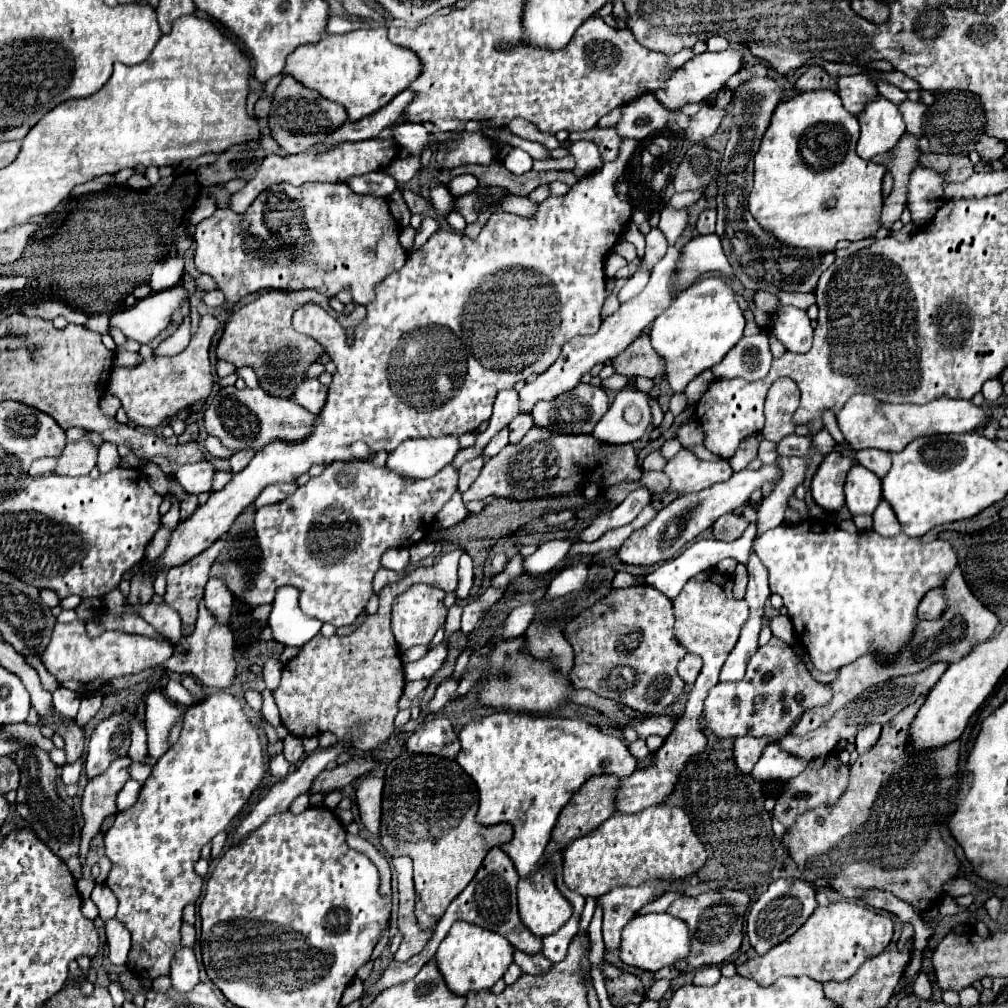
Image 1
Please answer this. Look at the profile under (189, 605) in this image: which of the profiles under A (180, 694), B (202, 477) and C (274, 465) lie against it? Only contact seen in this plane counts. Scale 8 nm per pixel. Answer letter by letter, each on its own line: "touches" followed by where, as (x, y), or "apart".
A: apart
B: apart
C: touches (194, 555)

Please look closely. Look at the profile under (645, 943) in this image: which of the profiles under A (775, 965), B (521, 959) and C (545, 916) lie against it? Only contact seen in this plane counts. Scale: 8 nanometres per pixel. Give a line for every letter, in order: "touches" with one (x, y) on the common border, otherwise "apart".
A: apart
B: apart
C: apart

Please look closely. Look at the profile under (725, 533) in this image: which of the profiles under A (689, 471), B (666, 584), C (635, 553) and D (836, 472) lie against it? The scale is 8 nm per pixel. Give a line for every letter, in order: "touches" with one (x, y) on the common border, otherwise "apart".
A: apart
B: touches (734, 539)
C: touches (720, 517)
D: apart

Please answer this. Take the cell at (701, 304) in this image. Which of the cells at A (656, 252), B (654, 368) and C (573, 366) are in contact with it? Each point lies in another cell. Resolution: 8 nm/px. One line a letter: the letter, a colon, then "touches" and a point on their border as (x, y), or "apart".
A: apart
B: touches (657, 353)
C: touches (661, 312)

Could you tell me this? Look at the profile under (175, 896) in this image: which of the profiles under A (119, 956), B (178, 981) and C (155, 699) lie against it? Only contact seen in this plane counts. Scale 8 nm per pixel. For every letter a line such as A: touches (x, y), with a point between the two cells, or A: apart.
A: touches (129, 933)
B: touches (171, 959)
C: touches (163, 754)

